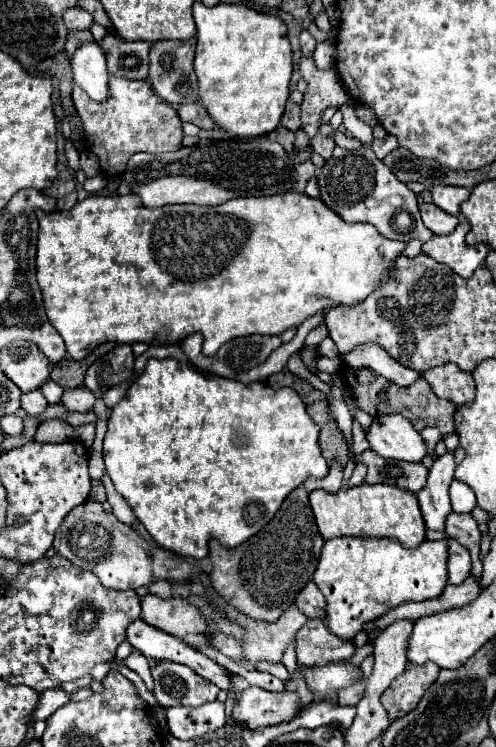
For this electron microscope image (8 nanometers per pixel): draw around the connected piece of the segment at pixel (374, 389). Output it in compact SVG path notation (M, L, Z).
M344 368L344 380L348 382L348 388L356 394L358 398L358 406L368 412L370 416L382 416L382 414L402 414L404 418L408 418L414 428L420 432L426 426L434 426L438 428L442 434L452 434L454 432L454 424L452 424L452 414L456 412L456 404L452 404L450 400L442 400L438 398L430 384L420 378L412 388L400 388L396 384L392 384L390 380L384 380L384 376L372 372L372 370L358 370L358 368Z

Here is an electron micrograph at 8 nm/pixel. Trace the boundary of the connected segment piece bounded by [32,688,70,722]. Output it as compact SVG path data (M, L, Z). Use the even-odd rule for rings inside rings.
M54 688L54 690L44 690L40 692L40 700L38 700L38 706L34 708L32 712L32 720L46 720L50 714L54 714L60 706L64 706L66 702L70 700L70 694L60 690L60 688Z

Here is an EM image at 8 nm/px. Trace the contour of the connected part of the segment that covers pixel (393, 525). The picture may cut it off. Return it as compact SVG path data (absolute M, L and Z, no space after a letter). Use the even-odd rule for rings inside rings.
M360 484L352 488L340 488L336 494L326 490L314 490L310 494L310 506L318 524L318 532L324 540L354 536L354 538L394 538L404 548L418 548L424 540L426 526L412 492L392 488L386 484Z

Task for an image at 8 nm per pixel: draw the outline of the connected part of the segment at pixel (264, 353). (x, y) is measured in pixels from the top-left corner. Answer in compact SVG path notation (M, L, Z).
M190 334L188 338L184 338L180 342L180 348L184 350L184 354L188 356L188 360L210 374L222 376L222 378L236 378L236 374L246 374L248 370L260 366L262 362L266 362L266 358L270 356L272 350L276 350L278 346L282 346L280 336L260 336L260 334L252 334L252 336L242 336L242 338L234 338L226 344L220 346L220 350L214 356L204 356L202 354L202 336L200 334Z

